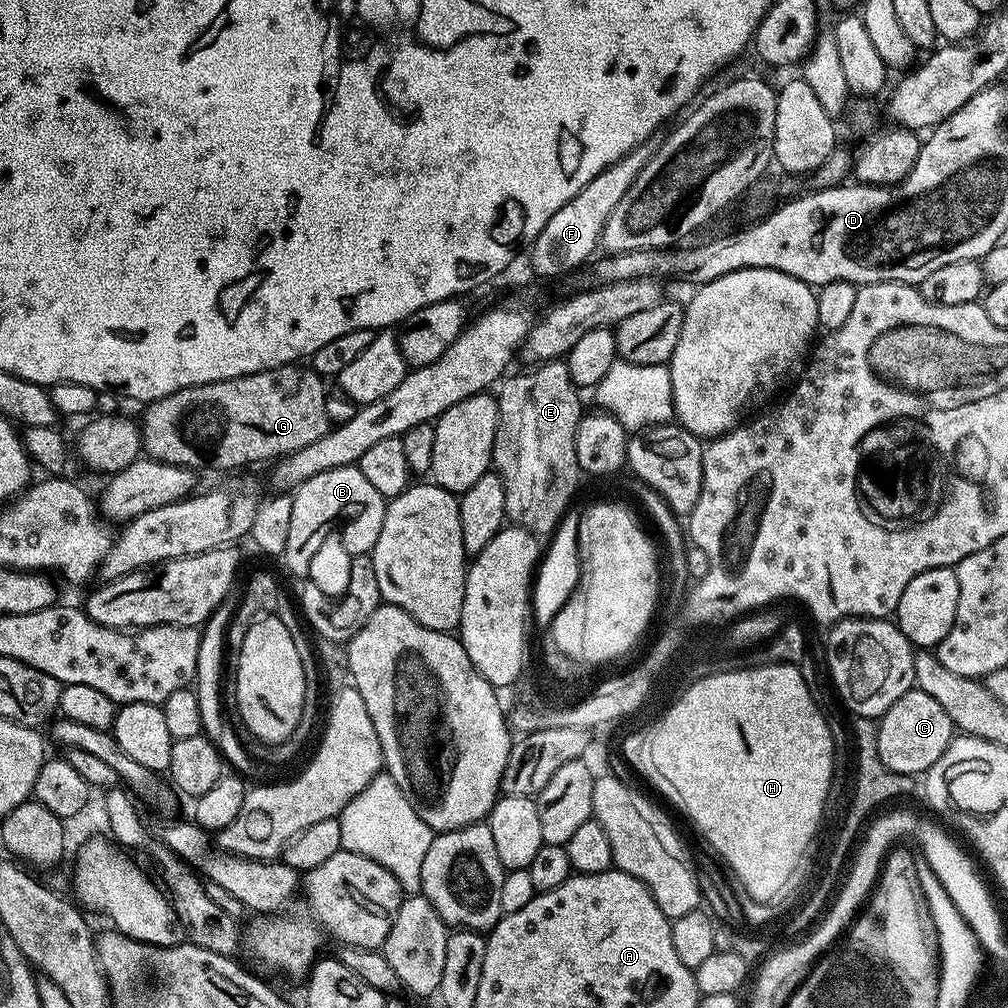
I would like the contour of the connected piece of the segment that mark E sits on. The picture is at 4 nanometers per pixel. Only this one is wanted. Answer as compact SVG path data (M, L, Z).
M563 359L549 360L547 364L538 364L527 370L529 372L520 372L517 376L509 375L499 385L499 388L501 387L500 392L498 391L500 428L496 431L494 438L492 464L504 480L505 517L513 525L526 528L533 534L541 534L540 532L552 534L573 503L571 502L572 495L575 494L576 487L582 479L576 453L576 431L582 415L581 393L572 380L570 370Z

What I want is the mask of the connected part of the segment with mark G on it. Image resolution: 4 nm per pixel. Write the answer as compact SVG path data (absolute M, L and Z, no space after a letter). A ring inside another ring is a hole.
M285 366L283 368L273 368L271 372L255 372L249 376L239 376L233 380L219 380L209 384L195 384L189 388L178 390L166 398L158 398L147 405L142 419L142 448L151 459L161 460L167 464L177 464L179 468L190 468L201 470L200 468L232 468L228 470L240 470L243 464L256 464L259 460L275 461L282 456L289 456L292 452L302 450L310 446L310 442L318 442L330 430L328 419L326 418L326 402L328 396L324 392L325 381L310 366L296 368L300 366Z

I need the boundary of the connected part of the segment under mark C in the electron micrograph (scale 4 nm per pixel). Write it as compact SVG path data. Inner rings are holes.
M913 690L902 694L890 710L879 717L877 730L877 756L880 767L898 775L919 777L942 758L954 735L950 715L928 694Z

